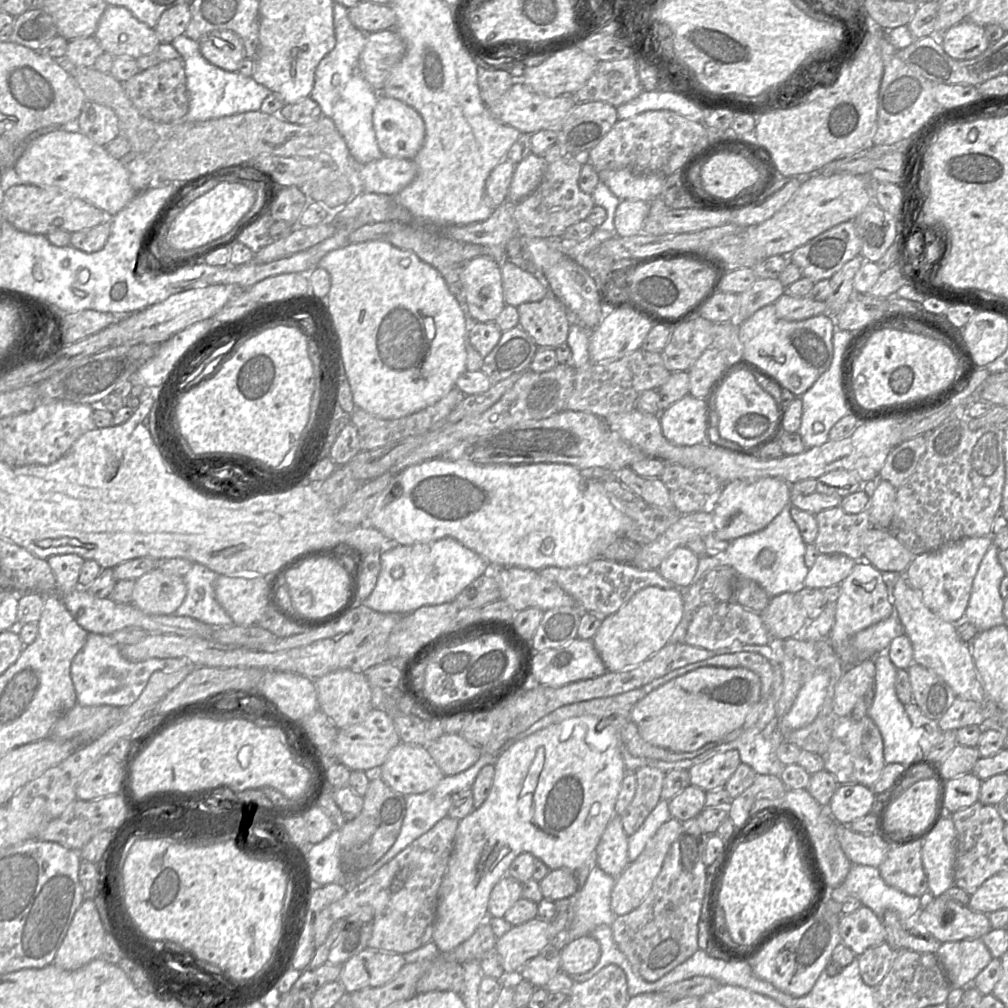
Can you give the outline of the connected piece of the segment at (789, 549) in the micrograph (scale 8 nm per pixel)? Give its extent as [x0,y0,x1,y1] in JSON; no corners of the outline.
[668,503,809,643]

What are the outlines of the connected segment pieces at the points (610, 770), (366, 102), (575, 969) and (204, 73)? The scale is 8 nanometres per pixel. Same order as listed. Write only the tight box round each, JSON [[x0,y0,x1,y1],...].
[[432,715,627,953],[310,2,383,165],[560,935,601,977],[171,34,271,122]]

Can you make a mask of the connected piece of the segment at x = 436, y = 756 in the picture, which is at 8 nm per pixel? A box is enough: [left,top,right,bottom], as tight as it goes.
[426,733,481,776]

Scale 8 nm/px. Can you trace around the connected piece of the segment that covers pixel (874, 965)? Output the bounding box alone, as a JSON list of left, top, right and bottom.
[859,941,895,987]

